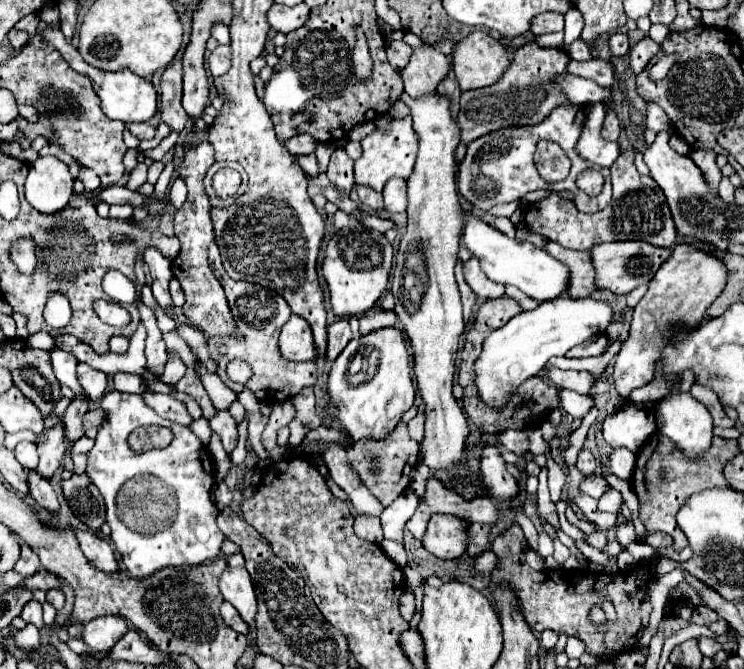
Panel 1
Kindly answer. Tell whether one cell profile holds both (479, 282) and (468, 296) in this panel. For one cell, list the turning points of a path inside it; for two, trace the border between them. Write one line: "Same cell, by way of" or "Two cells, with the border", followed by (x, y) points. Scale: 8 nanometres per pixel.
Two cells, with the border (463, 263), (462, 272), (465, 281), (467, 282), (467, 285), (469, 285), (469, 287), (473, 290), (473, 293), (475, 293), (475, 295)

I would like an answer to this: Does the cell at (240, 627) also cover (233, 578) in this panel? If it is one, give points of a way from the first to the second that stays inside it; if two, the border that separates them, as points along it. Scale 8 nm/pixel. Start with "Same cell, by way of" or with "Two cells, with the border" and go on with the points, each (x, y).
Two cells, with the border (224, 600), (228, 601), (231, 605), (233, 605), (235, 609), (237, 609), (237, 611), (240, 613), (241, 619), (250, 627)

